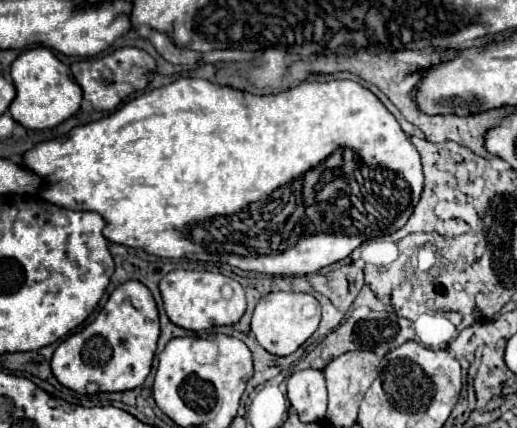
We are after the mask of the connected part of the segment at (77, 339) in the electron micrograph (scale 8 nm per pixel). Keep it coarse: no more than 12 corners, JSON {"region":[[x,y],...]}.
{"region":[[137,280],[53,354],[79,394],[125,392],[151,372],[159,314]]}

